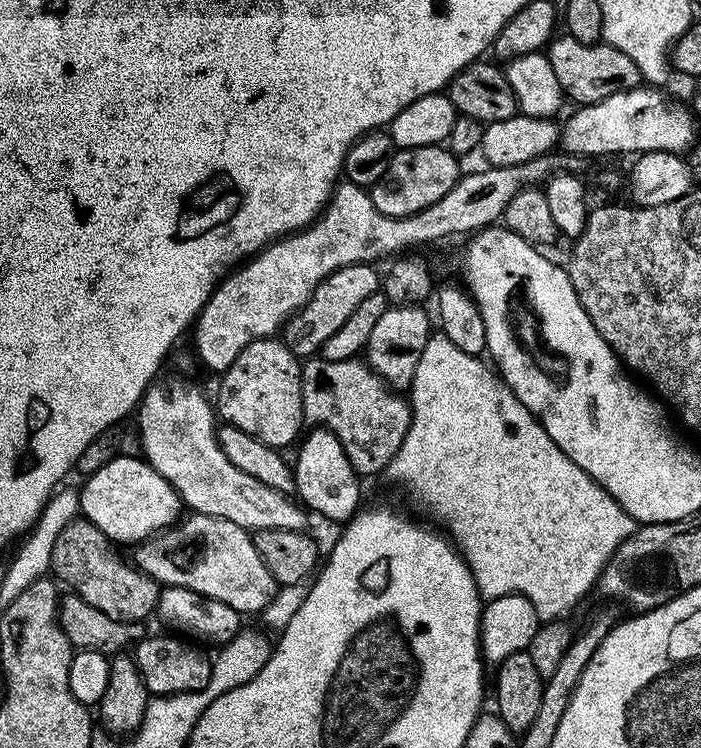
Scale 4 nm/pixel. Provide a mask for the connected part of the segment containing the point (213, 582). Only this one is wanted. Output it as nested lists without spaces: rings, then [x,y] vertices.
[[[185,515],[171,528],[135,545],[134,552],[136,567],[154,578],[157,584],[197,591],[241,614],[263,613],[264,607],[276,597],[276,579],[270,574],[266,562],[262,562],[253,533],[226,518]]]

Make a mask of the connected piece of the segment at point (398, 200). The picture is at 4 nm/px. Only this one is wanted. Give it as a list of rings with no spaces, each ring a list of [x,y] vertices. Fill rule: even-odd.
[[[439,144],[399,149],[392,157],[388,173],[370,189],[374,206],[378,206],[382,214],[394,218],[418,214],[418,210],[434,206],[438,198],[443,198],[449,190],[454,190],[454,186],[459,182],[462,175],[459,163],[461,164],[461,161],[455,153]]]

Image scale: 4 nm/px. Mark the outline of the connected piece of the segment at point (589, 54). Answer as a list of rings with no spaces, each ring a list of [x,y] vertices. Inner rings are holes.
[[[560,34],[548,45],[546,55],[563,95],[569,101],[576,100],[577,105],[602,102],[602,98],[610,98],[610,94],[638,88],[642,84],[638,66],[634,66],[634,62],[630,62],[630,58],[622,54],[622,50],[603,42],[587,44],[578,42],[578,38],[573,36]]]

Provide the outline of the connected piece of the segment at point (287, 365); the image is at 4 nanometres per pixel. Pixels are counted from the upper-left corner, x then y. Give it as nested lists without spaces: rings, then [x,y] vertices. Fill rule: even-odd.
[[[280,338],[255,340],[234,358],[231,366],[219,377],[220,389],[214,392],[214,407],[219,419],[225,424],[232,424],[238,430],[246,430],[254,438],[273,446],[295,445],[301,435],[300,427],[305,427],[304,419],[304,384],[300,381],[302,364],[287,344]]]

